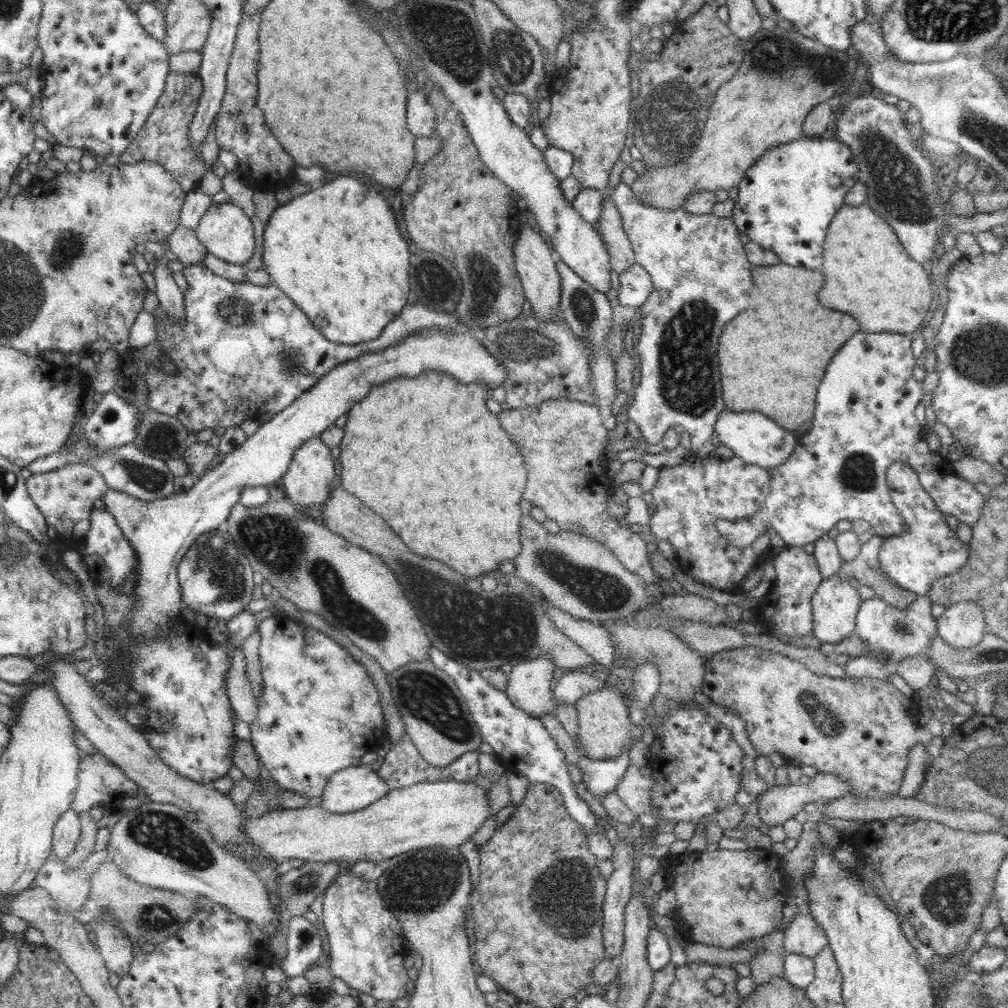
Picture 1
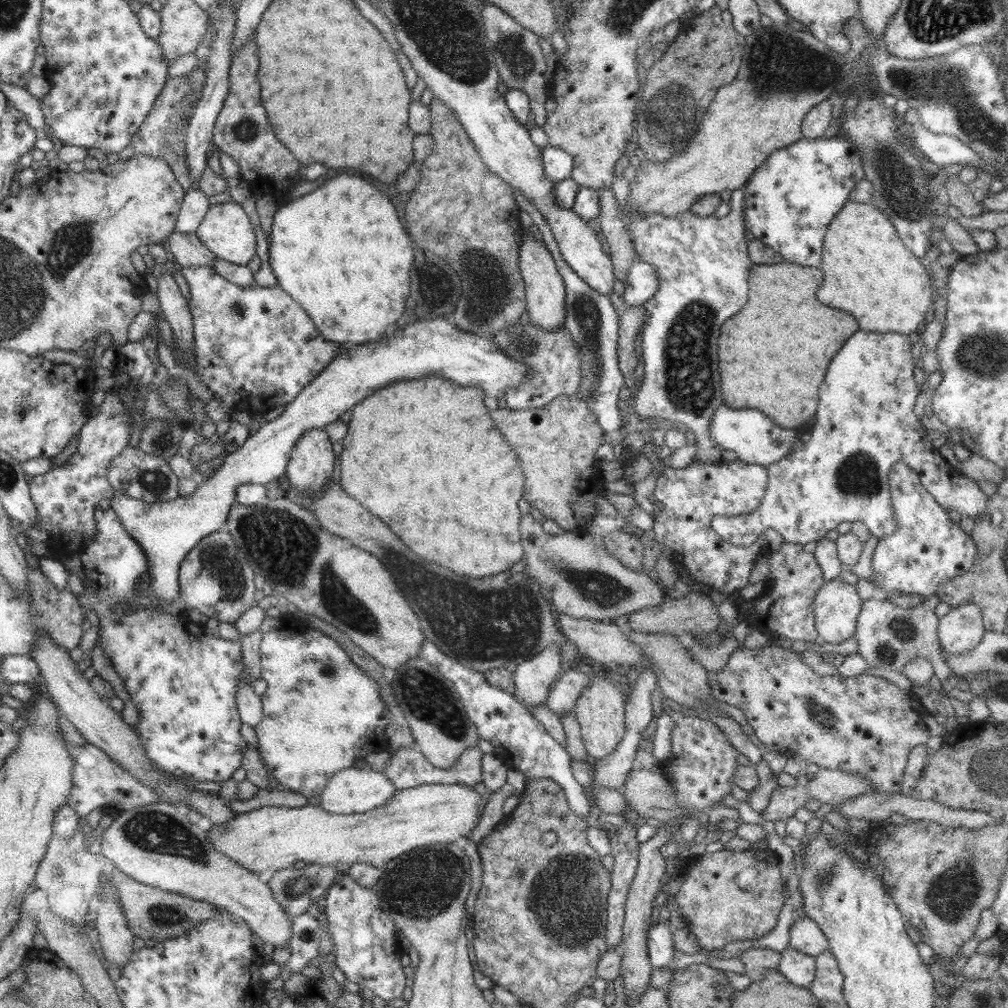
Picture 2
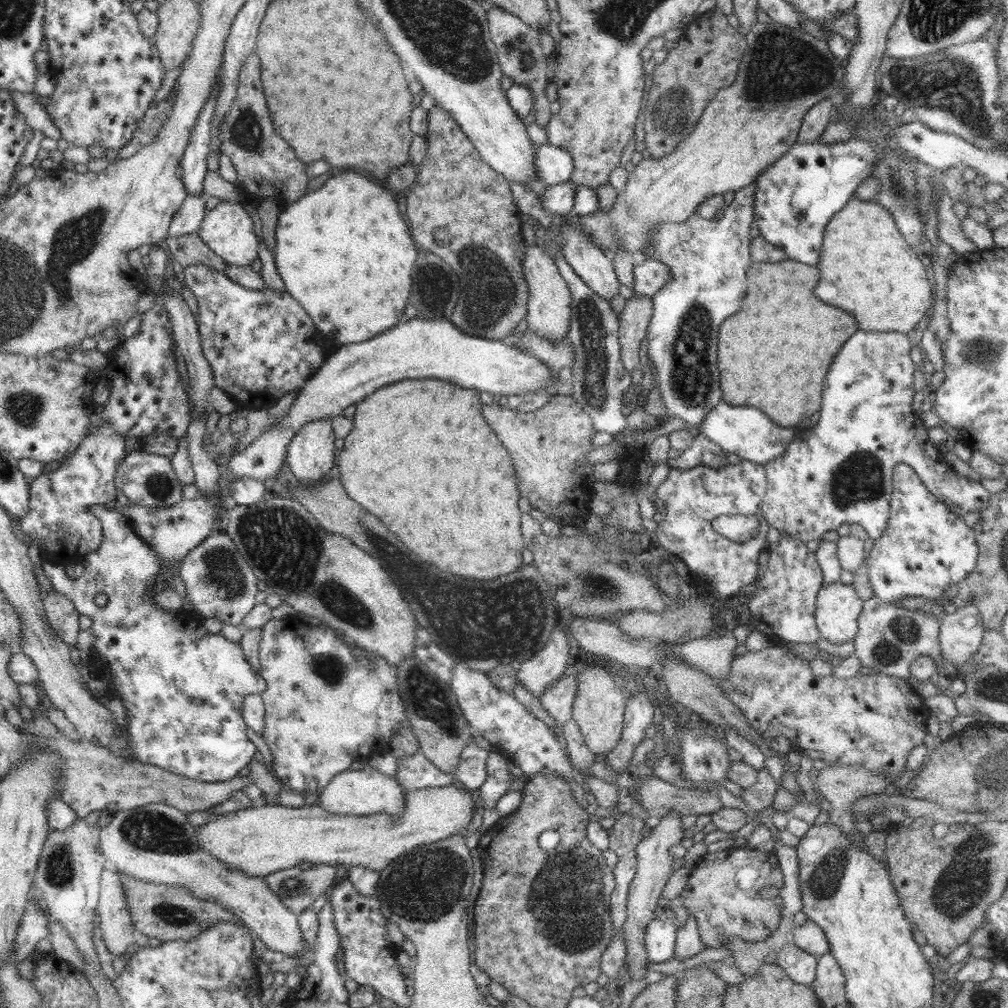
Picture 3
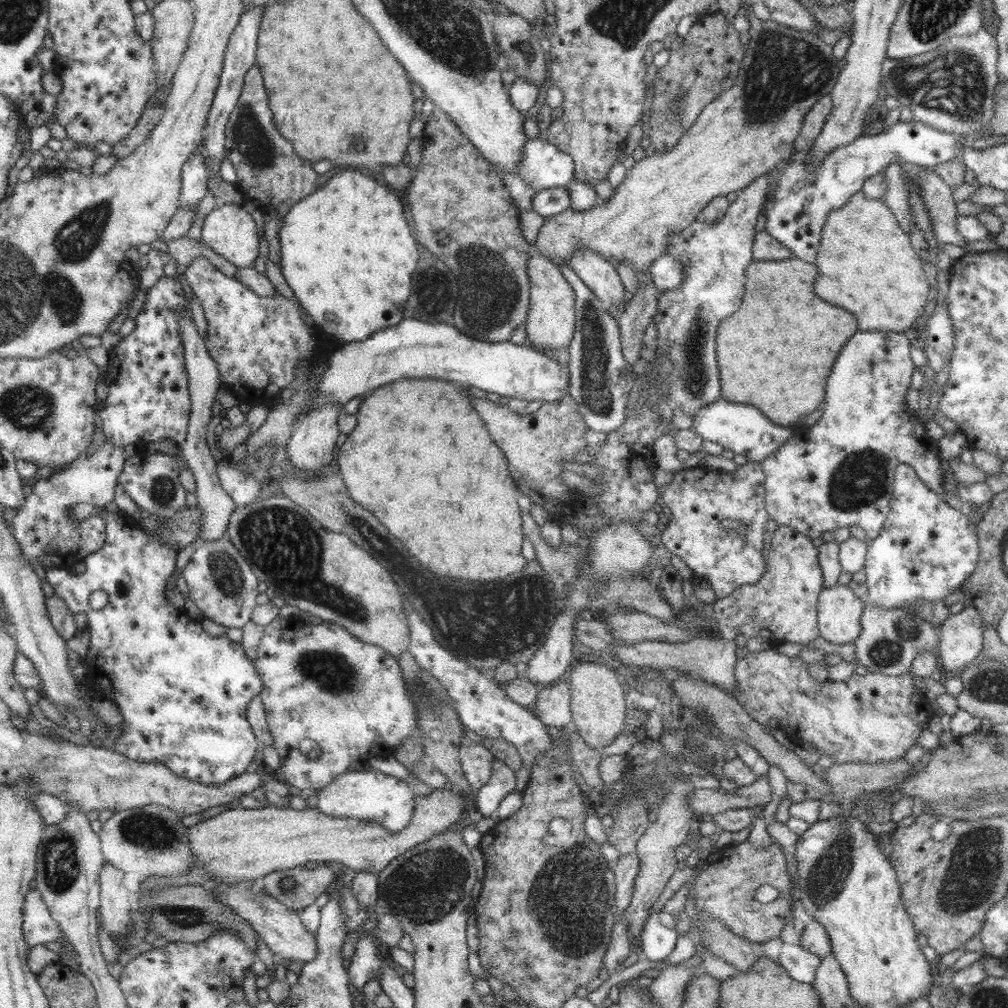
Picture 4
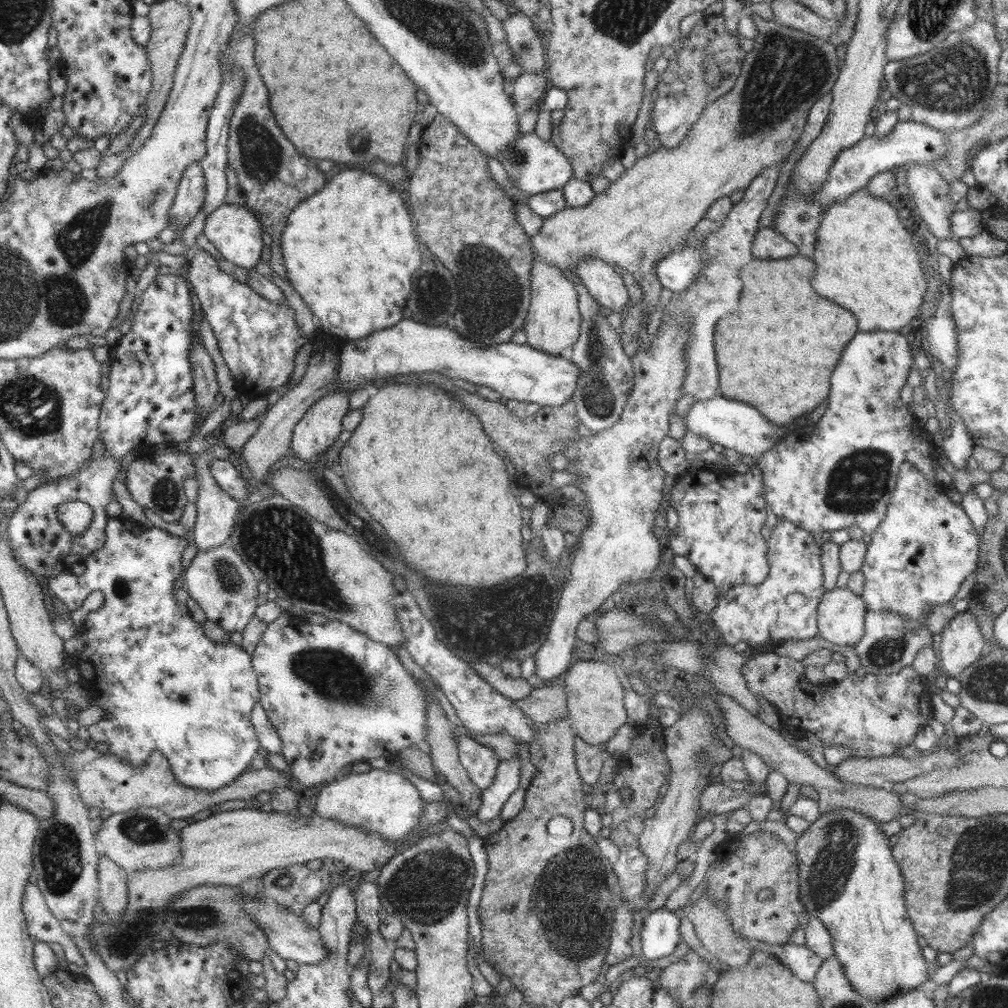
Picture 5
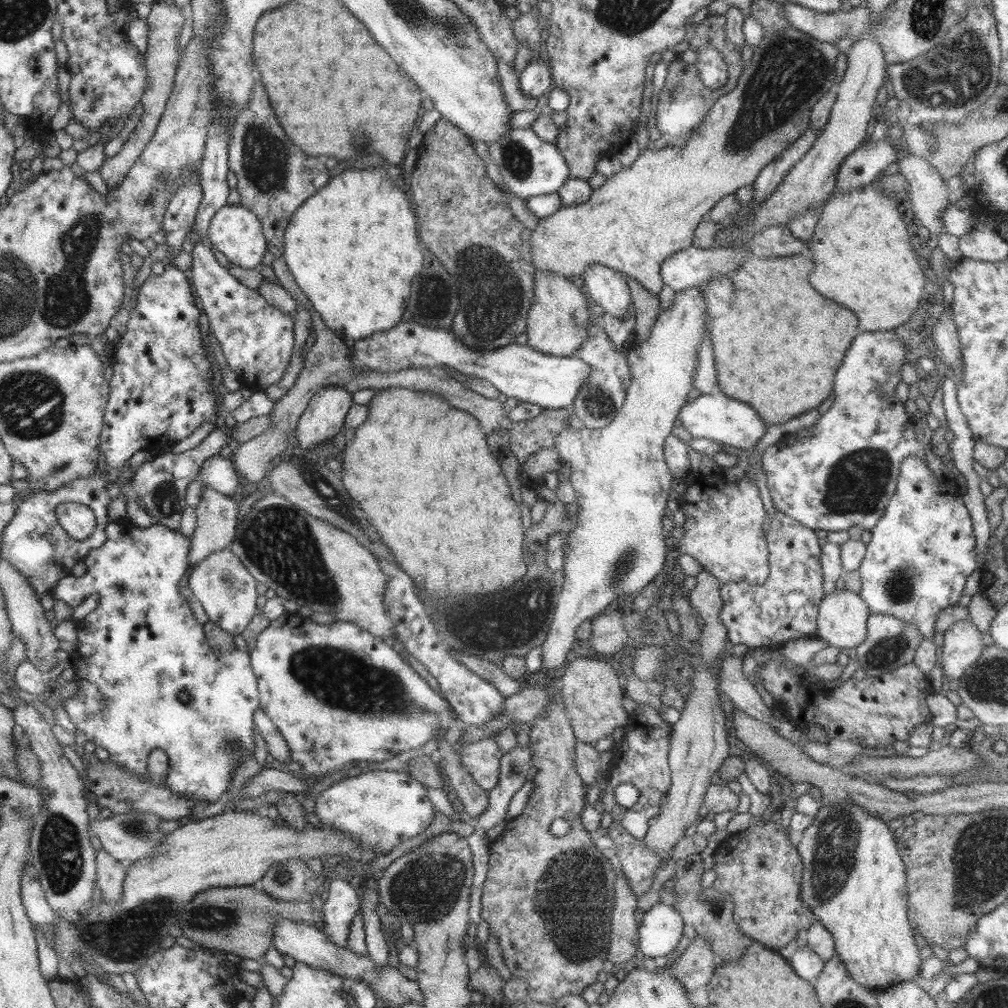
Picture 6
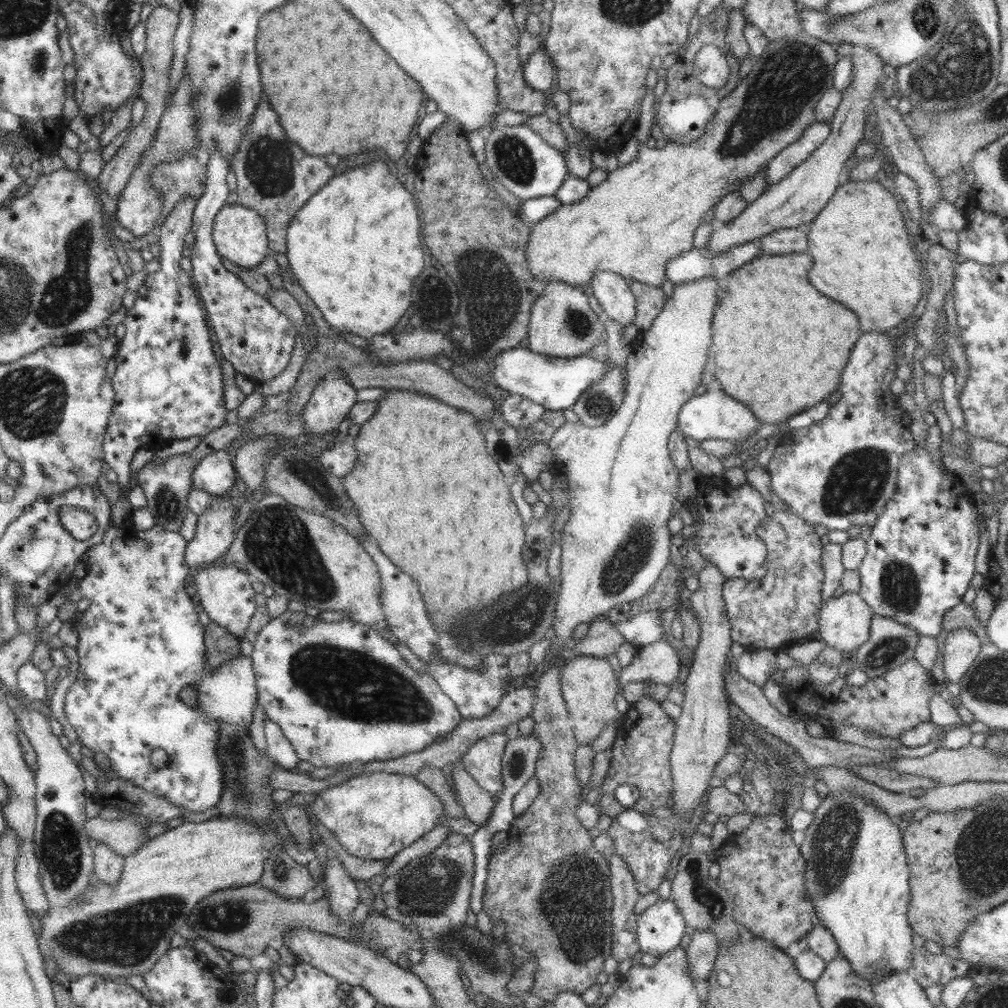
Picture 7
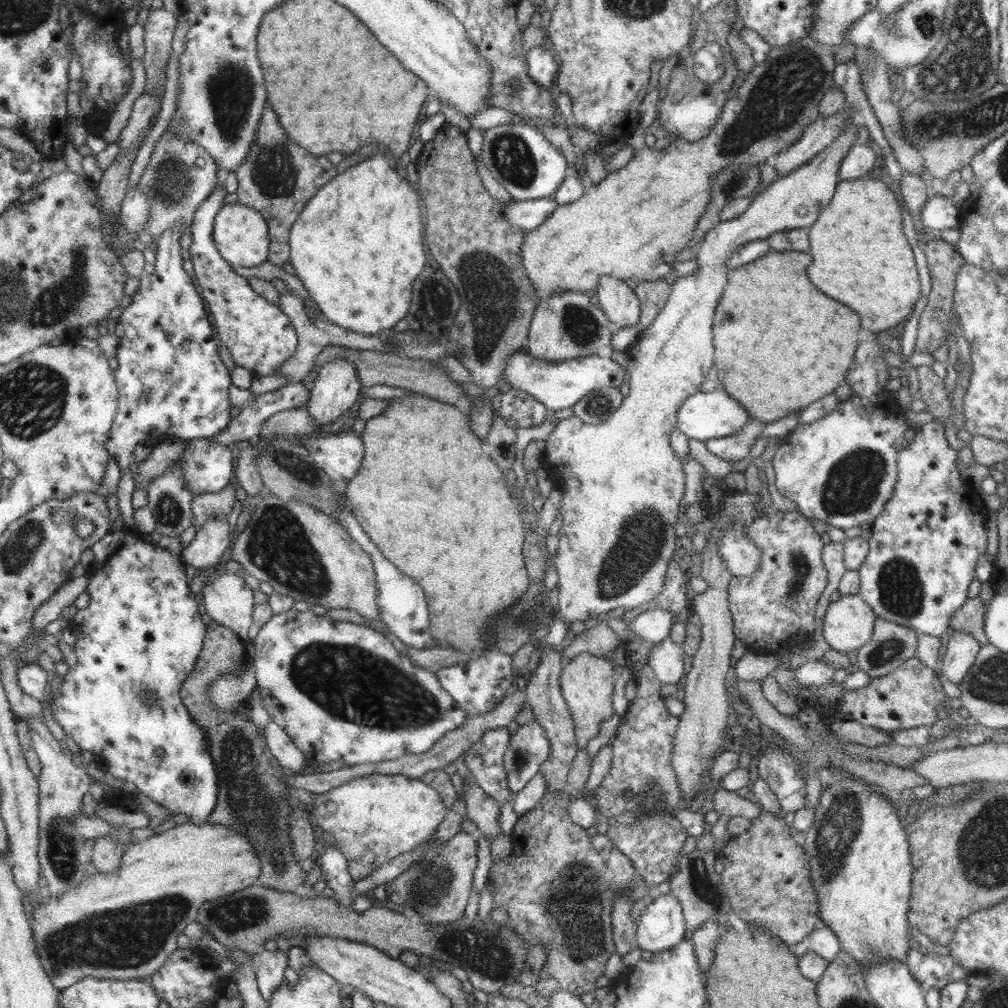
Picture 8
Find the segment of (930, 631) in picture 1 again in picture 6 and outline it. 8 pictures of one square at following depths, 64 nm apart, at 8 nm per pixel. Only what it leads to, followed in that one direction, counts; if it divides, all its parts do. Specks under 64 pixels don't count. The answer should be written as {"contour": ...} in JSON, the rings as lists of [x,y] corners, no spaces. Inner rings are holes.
{"contour":[[[871,614],[868,618],[868,634],[866,640],[856,647],[856,660],[860,669],[867,675],[878,676],[884,672],[890,672],[900,666],[912,663],[916,650],[920,647],[924,638],[914,624],[902,622],[888,614]]]}

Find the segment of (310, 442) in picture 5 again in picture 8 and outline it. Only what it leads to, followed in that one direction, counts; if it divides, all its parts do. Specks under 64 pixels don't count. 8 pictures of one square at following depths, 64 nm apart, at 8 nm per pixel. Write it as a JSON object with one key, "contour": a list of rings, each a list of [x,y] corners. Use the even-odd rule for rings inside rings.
{"contour":[[[345,358],[329,360],[314,380],[307,411],[322,427],[338,420],[361,396],[357,368]]]}

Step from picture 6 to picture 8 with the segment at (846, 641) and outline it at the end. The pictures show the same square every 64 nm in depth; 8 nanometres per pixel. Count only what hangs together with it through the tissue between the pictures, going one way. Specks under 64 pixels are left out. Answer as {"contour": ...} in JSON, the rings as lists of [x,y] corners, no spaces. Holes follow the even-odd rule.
{"contour":[[[842,595],[840,600],[829,603],[823,637],[840,653],[858,651],[872,640],[877,618],[859,595]]]}

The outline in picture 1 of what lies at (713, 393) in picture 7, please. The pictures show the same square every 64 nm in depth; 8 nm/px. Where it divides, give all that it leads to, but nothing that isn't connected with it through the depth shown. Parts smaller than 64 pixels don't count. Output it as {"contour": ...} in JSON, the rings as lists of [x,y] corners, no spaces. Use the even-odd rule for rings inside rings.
{"contour":[[[724,409],[718,415],[715,425],[715,441],[728,446],[746,464],[753,464],[767,471],[780,466],[794,452],[798,436],[776,424],[771,418],[758,412],[732,412]]]}

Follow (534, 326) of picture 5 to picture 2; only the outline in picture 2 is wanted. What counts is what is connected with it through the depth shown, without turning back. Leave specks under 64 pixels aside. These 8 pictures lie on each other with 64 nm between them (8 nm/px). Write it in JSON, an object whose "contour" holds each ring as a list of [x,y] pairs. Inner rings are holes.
{"contour":[[[531,229],[528,234],[524,232],[523,242],[519,248],[519,271],[525,285],[527,311],[530,320],[536,326],[547,331],[561,327],[565,322],[566,287],[552,255],[534,229]]]}

